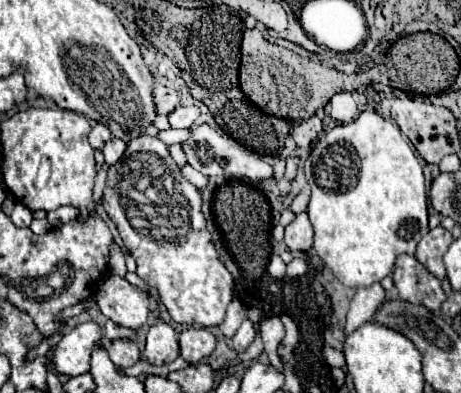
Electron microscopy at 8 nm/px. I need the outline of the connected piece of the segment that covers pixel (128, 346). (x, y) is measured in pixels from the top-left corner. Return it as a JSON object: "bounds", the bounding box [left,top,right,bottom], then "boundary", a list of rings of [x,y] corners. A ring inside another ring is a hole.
{"bounds":[107,339,139,369],"boundary":[[[115,339],[107,343],[107,351],[109,359],[121,369],[127,369],[139,361],[139,349],[133,339]]]}

